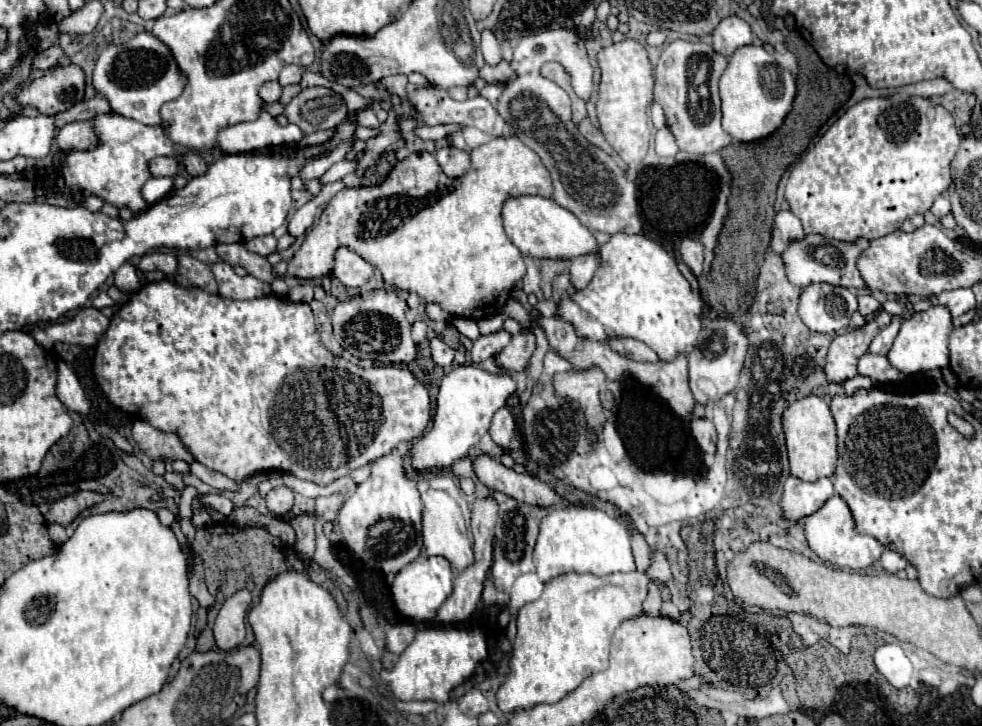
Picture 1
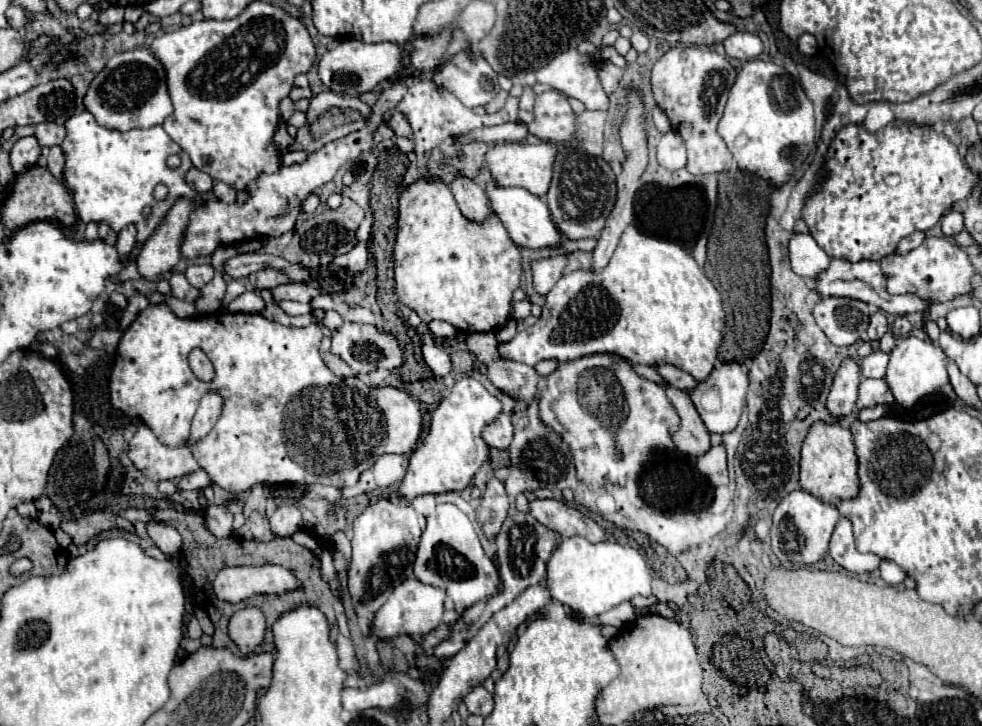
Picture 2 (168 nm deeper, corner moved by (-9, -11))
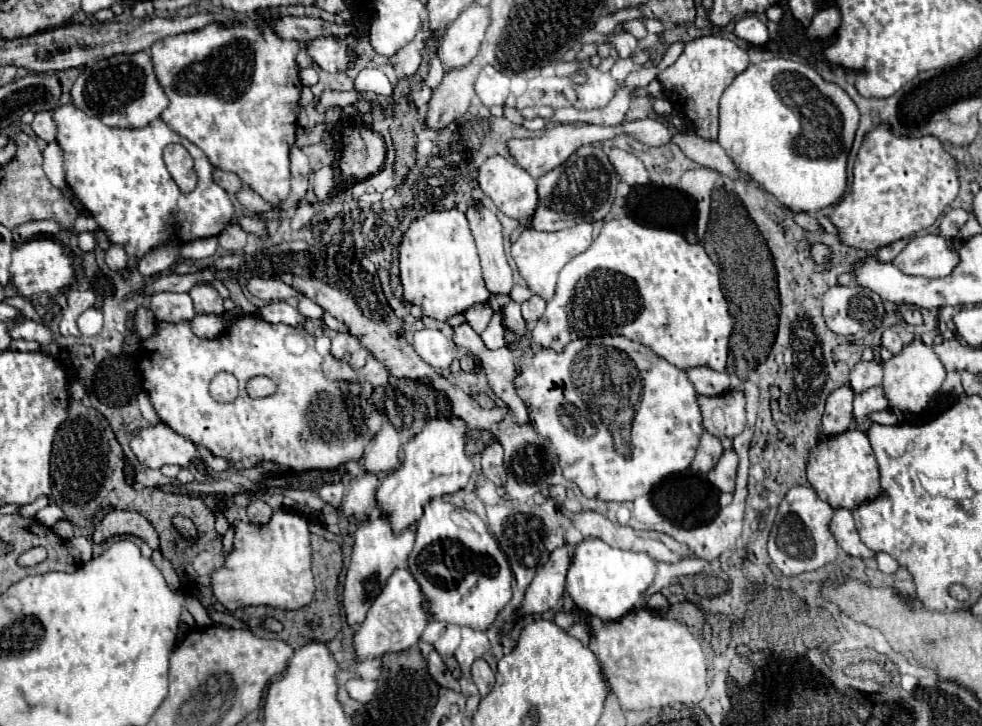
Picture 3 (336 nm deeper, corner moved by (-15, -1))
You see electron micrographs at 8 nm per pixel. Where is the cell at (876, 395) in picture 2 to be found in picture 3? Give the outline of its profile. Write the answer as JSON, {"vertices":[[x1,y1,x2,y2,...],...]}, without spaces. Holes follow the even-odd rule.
{"vertices":[[881,385,879,387,869,387,867,391,861,391,861,393,855,395,855,401,853,401,853,419,861,421,869,413,883,411,883,409,889,409,887,397,883,395,883,387]]}

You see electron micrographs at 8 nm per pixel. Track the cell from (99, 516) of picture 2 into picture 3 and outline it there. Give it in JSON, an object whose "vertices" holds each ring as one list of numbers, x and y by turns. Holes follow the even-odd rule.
{"vertices":[[111,511,105,519,95,527,93,541,101,543,113,535,137,535,149,543,151,549,159,547,159,537,153,525,137,511]]}

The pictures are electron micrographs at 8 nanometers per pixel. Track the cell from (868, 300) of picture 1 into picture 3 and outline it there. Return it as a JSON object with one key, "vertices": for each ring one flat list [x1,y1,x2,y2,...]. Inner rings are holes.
{"vertices":[[887,327,887,329,883,331,881,341,883,341,883,347,887,347,893,355,899,353,899,349,903,347,903,343,901,343,901,339,899,339,899,335,897,335,897,331,895,331,893,327]]}

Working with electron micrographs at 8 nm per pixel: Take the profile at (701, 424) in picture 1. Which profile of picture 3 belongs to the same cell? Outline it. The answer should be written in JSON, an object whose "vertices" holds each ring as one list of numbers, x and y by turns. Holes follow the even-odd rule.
{"vertices":[[725,449,715,467,707,473,707,479,719,491,733,491,735,489,735,473,737,473,737,455,733,449]]}

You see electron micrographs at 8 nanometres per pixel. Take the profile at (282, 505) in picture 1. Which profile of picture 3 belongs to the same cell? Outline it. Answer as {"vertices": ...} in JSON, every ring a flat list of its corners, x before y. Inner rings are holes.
{"vertices":[[273,511,267,525,233,523,235,543,225,565,211,577,211,587,219,603,229,611,247,605,271,605,279,609,299,609,313,599,315,581,311,573,311,547,307,519,293,511]]}

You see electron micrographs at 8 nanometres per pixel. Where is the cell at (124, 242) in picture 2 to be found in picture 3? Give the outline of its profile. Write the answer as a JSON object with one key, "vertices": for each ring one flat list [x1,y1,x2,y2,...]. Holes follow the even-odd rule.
{"vertices":[[113,243,109,249,107,249,107,265,111,269,123,269,127,265,127,253,125,253,125,247,123,245,117,245]]}

